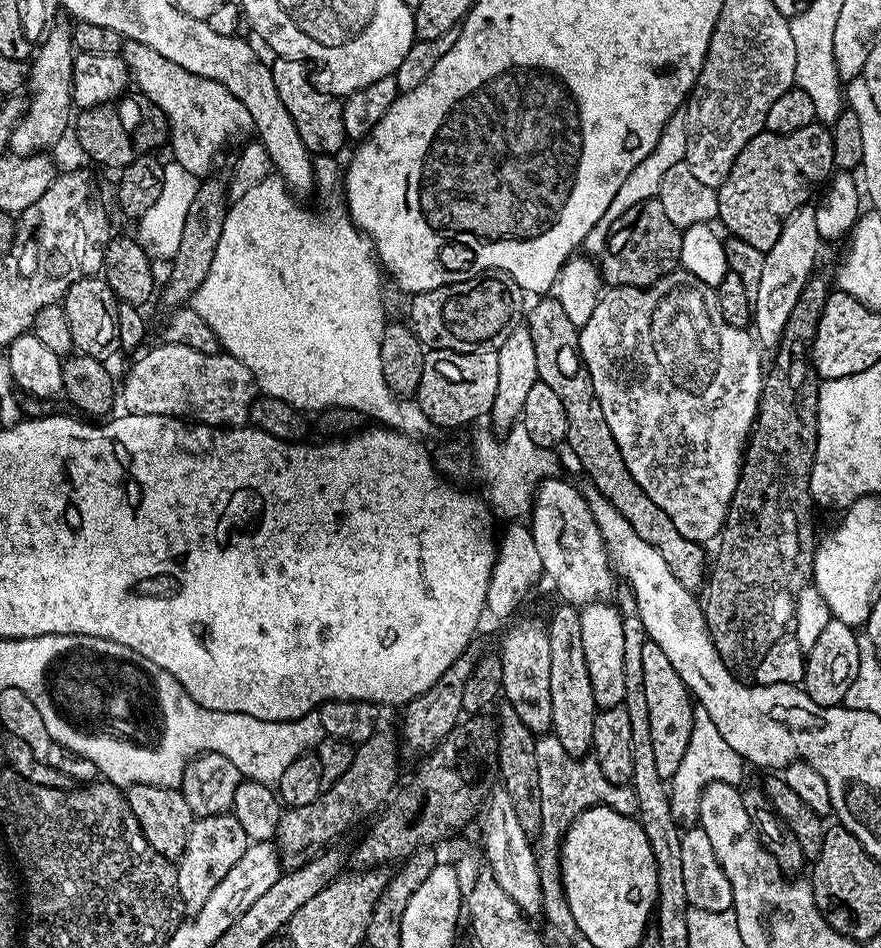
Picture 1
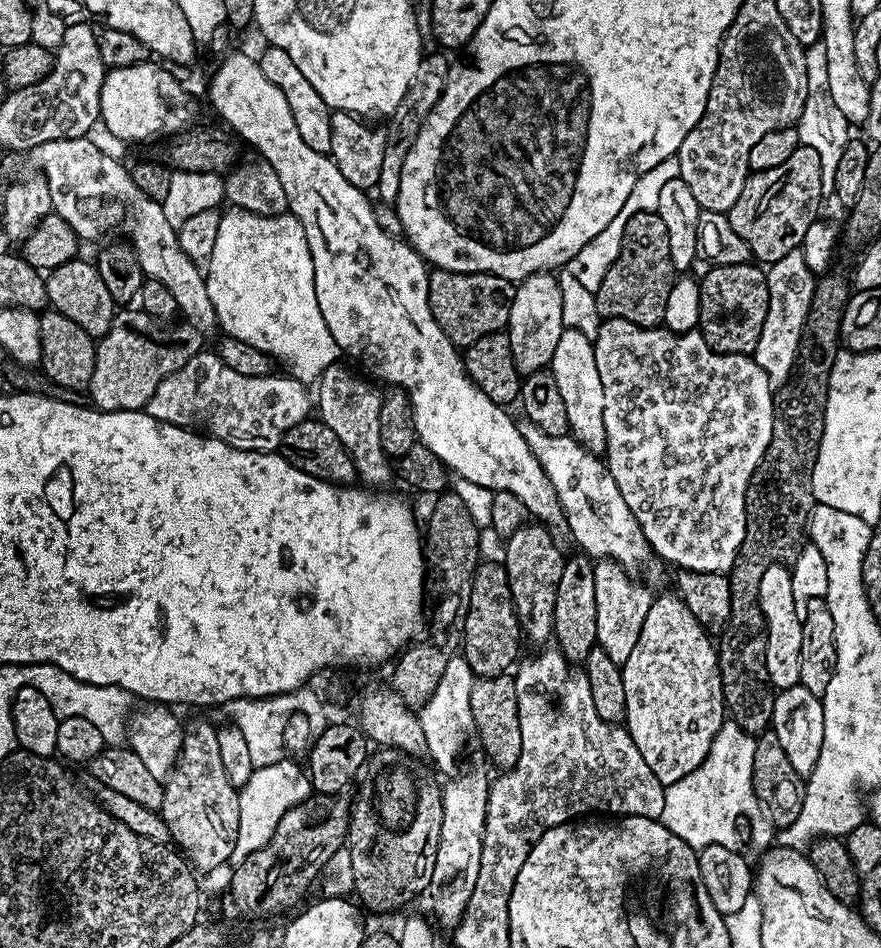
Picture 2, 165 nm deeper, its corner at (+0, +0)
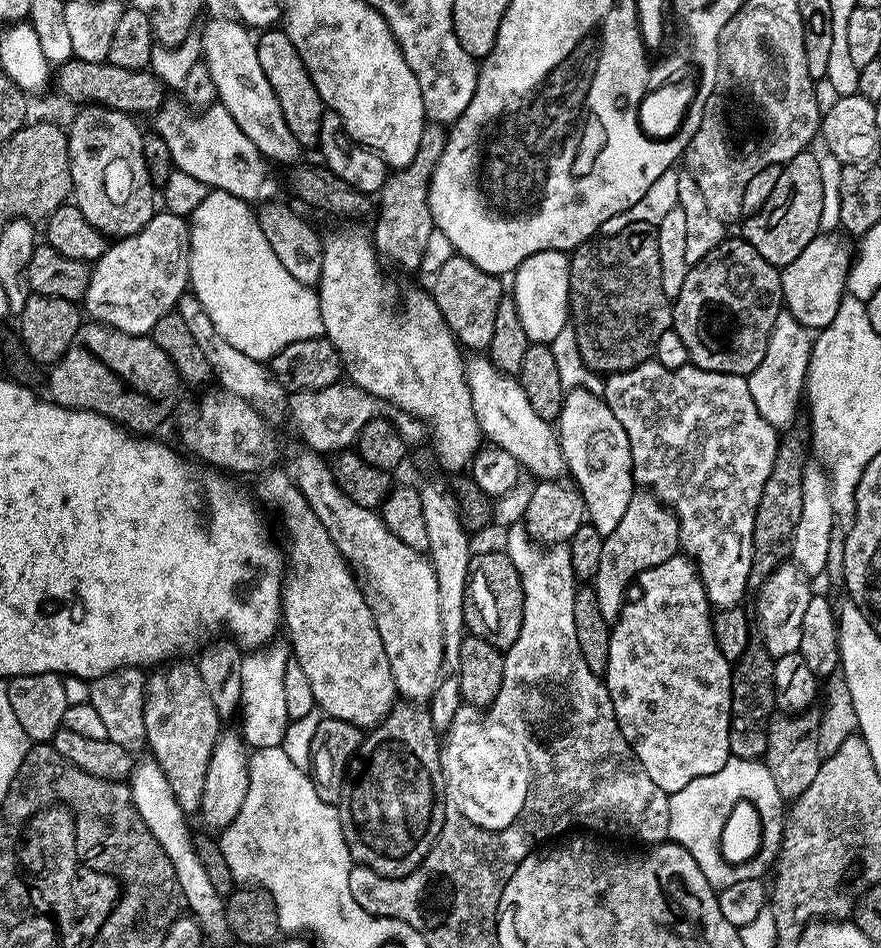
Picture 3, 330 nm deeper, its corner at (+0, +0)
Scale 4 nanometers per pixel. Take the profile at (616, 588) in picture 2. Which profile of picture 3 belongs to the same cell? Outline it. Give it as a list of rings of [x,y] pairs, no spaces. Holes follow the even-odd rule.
[[[648,490],[635,493],[612,536],[616,539],[604,541],[602,562],[598,562],[598,574],[594,577],[598,606],[602,609],[602,618],[609,622],[619,618],[624,608],[626,589],[635,581],[638,573],[666,562],[666,558],[681,551],[680,523],[676,521],[675,512]],[[621,536],[625,536],[624,544],[618,540]]]

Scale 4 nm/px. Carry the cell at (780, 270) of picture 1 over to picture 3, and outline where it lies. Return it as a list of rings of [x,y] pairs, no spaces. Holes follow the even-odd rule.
[[[782,310],[774,322],[774,330],[770,330],[770,342],[766,342],[766,358],[758,362],[758,370],[754,370],[746,377],[750,386],[750,398],[754,398],[754,406],[758,406],[758,414],[762,414],[762,418],[766,418],[766,422],[774,429],[783,430],[790,427],[796,411],[802,408],[802,397],[806,392],[808,378],[808,363],[812,357],[812,342],[813,337],[809,329],[800,325],[787,310]]]

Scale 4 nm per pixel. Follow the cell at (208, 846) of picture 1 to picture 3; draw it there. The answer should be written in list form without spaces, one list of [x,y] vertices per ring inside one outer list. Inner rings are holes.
[[[168,662],[163,666],[157,667],[155,671],[147,677],[144,685],[144,725],[146,726],[146,734],[144,735],[146,741],[146,748],[149,748],[151,759],[158,762],[158,766],[162,770],[162,774],[166,774],[166,782],[170,782],[170,790],[174,792],[174,798],[178,802],[178,806],[183,808],[185,813],[192,814],[197,811],[202,802],[202,782],[206,780],[206,766],[210,766],[210,754],[216,745],[216,739],[220,736],[222,731],[222,718],[214,710],[214,702],[210,702],[210,694],[206,694],[206,685],[202,683],[202,674],[199,667],[195,663],[192,664],[176,664],[180,662]]]

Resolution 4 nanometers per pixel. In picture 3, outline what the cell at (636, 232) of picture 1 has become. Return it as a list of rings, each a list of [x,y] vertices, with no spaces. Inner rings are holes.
[[[634,222],[621,233],[580,244],[570,256],[570,325],[578,342],[582,362],[597,374],[625,372],[655,357],[658,338],[672,328],[672,300],[662,290],[662,262],[658,258],[656,226]]]

